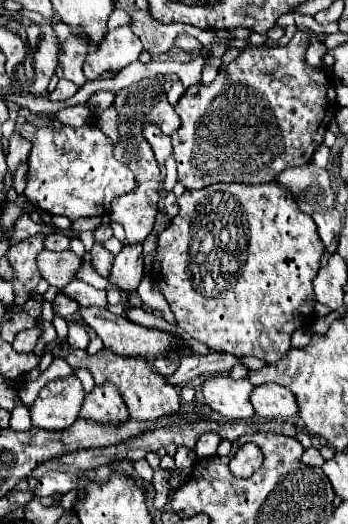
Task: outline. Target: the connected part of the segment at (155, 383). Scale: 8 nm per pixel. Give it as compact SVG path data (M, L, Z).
M58 344L54 348L54 354L62 356L72 368L88 368L94 376L96 386L100 386L104 382L114 384L118 388L118 392L122 394L122 400L126 402L126 408L128 408L132 420L156 422L158 418L166 418L166 416L172 416L172 414L180 412L180 394L178 394L178 390L174 386L166 384L160 374L148 370L144 358L136 360L136 358L116 356L106 348L102 348L98 354L90 356L90 354L86 354L86 350L76 350L76 348L70 348L68 344Z

